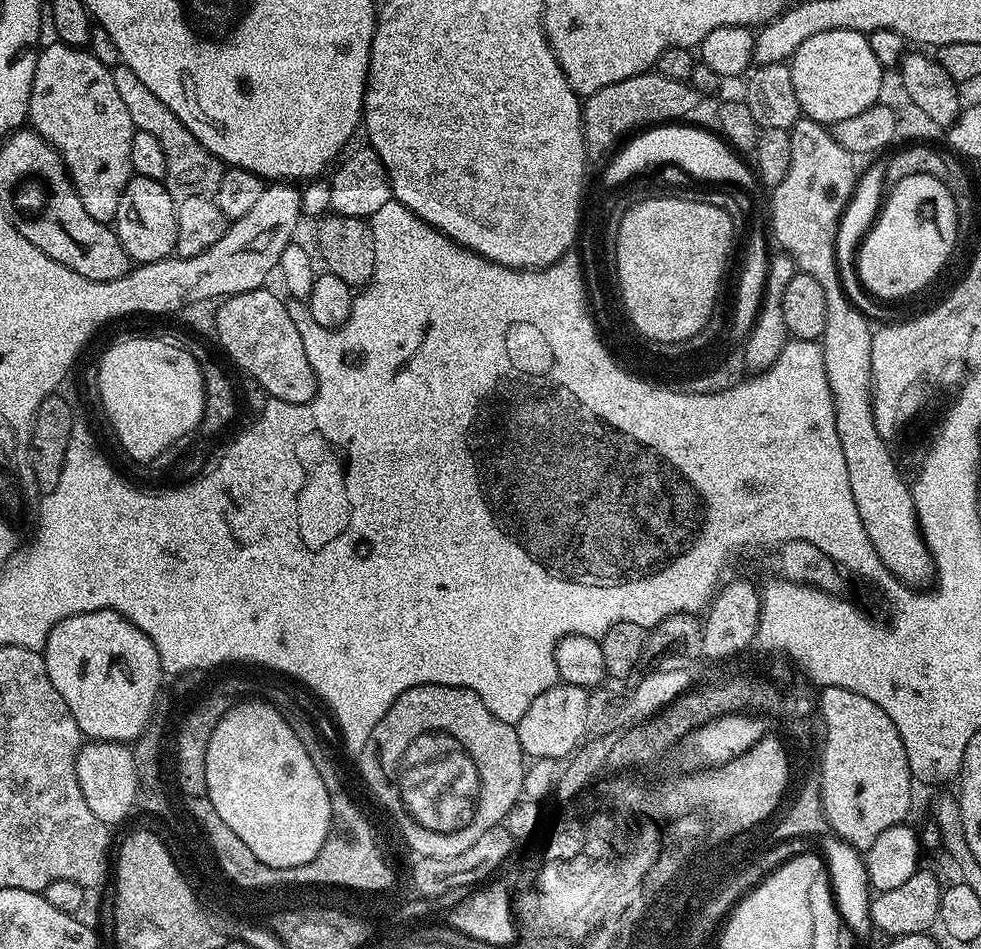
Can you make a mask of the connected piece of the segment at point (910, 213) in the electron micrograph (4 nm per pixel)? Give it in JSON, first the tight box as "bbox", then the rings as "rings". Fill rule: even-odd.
{"bbox":[858,174,956,302],"rings":[[[910,174],[902,182],[891,185],[886,199],[858,249],[858,271],[860,280],[871,295],[884,302],[900,300],[920,292],[936,275],[945,270],[956,238],[956,206],[953,189],[947,183],[930,174]]]}

